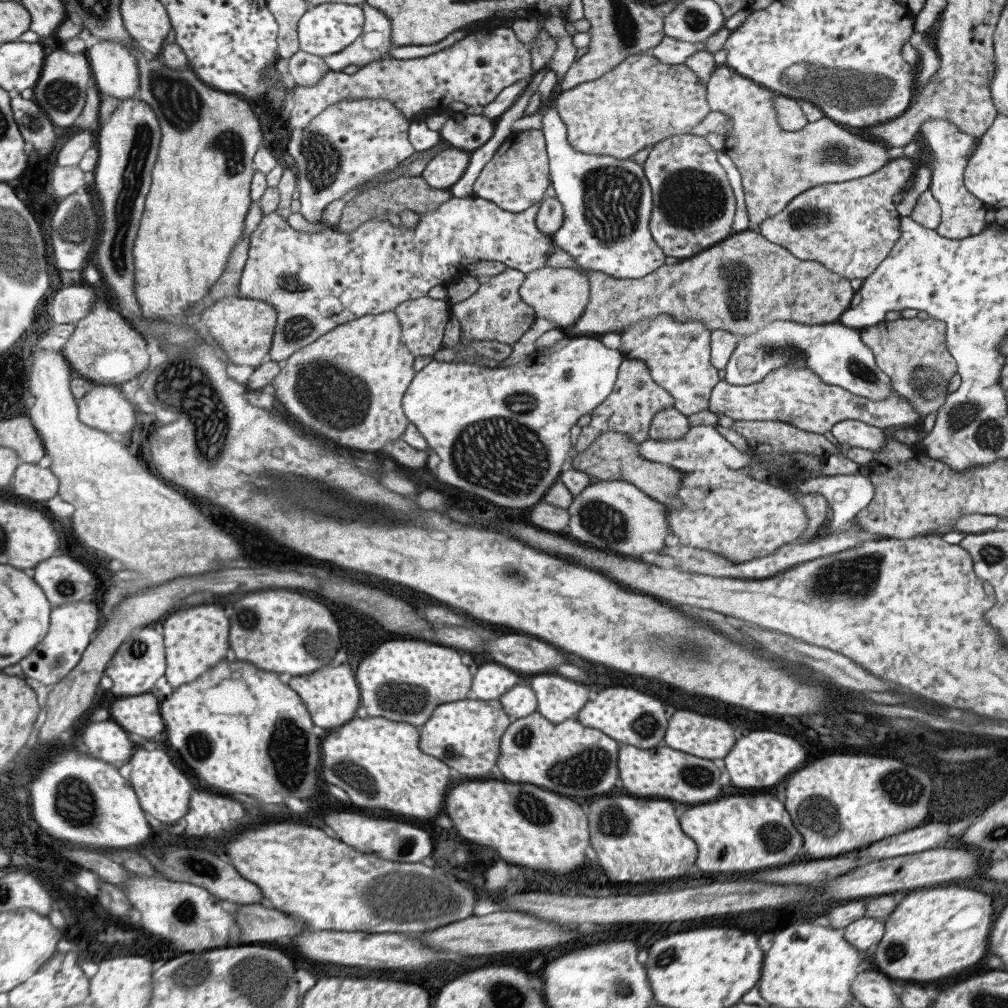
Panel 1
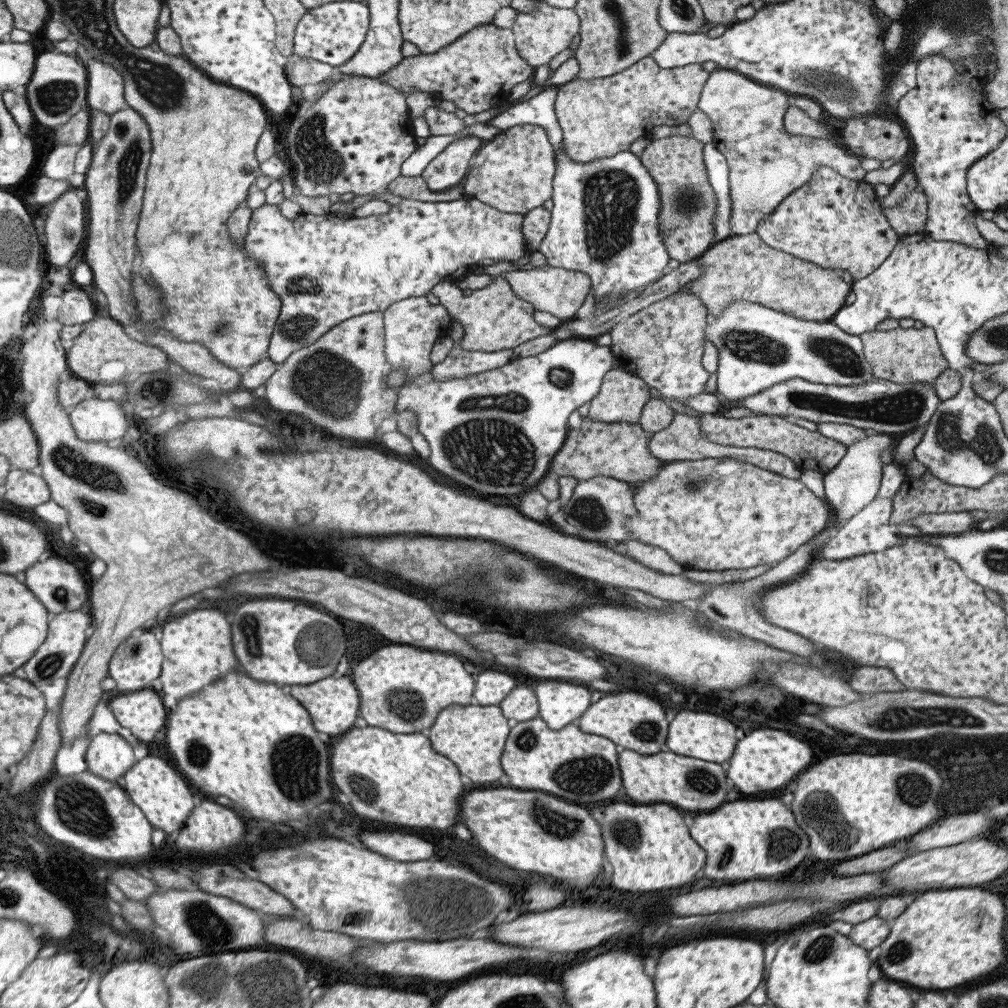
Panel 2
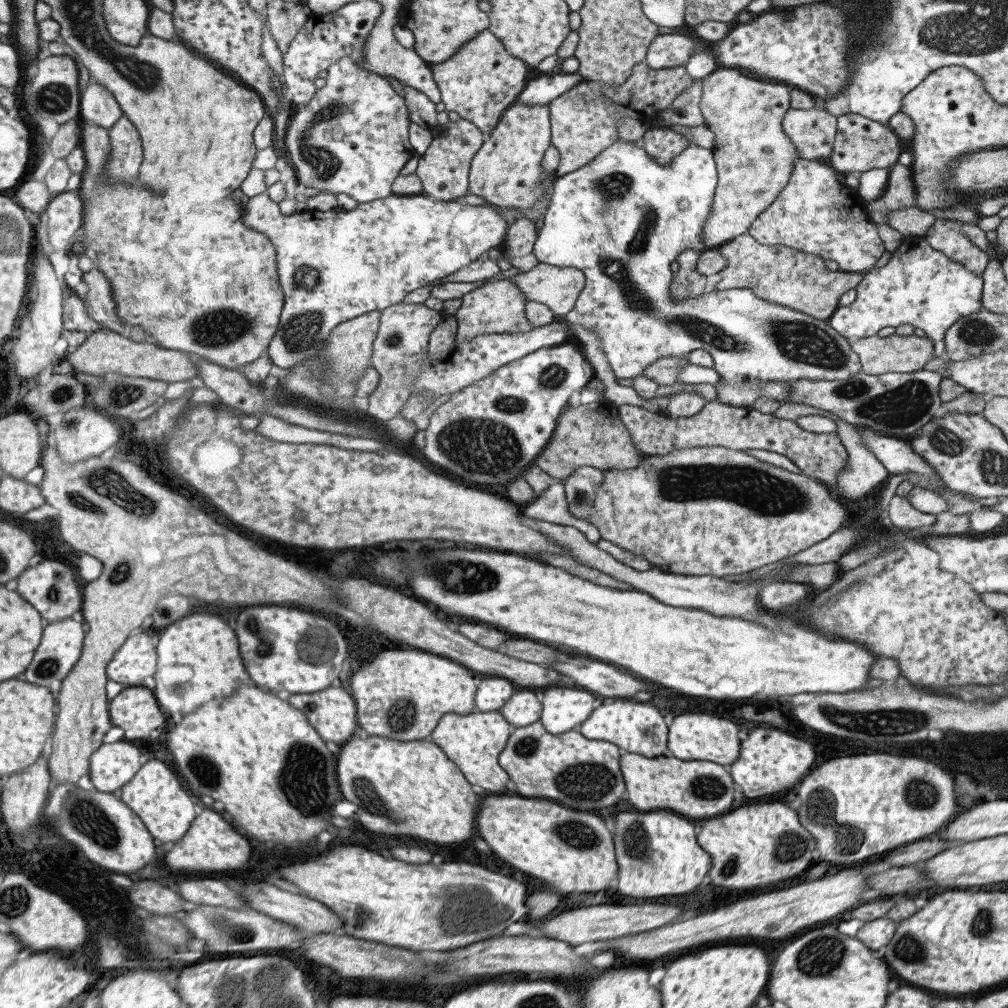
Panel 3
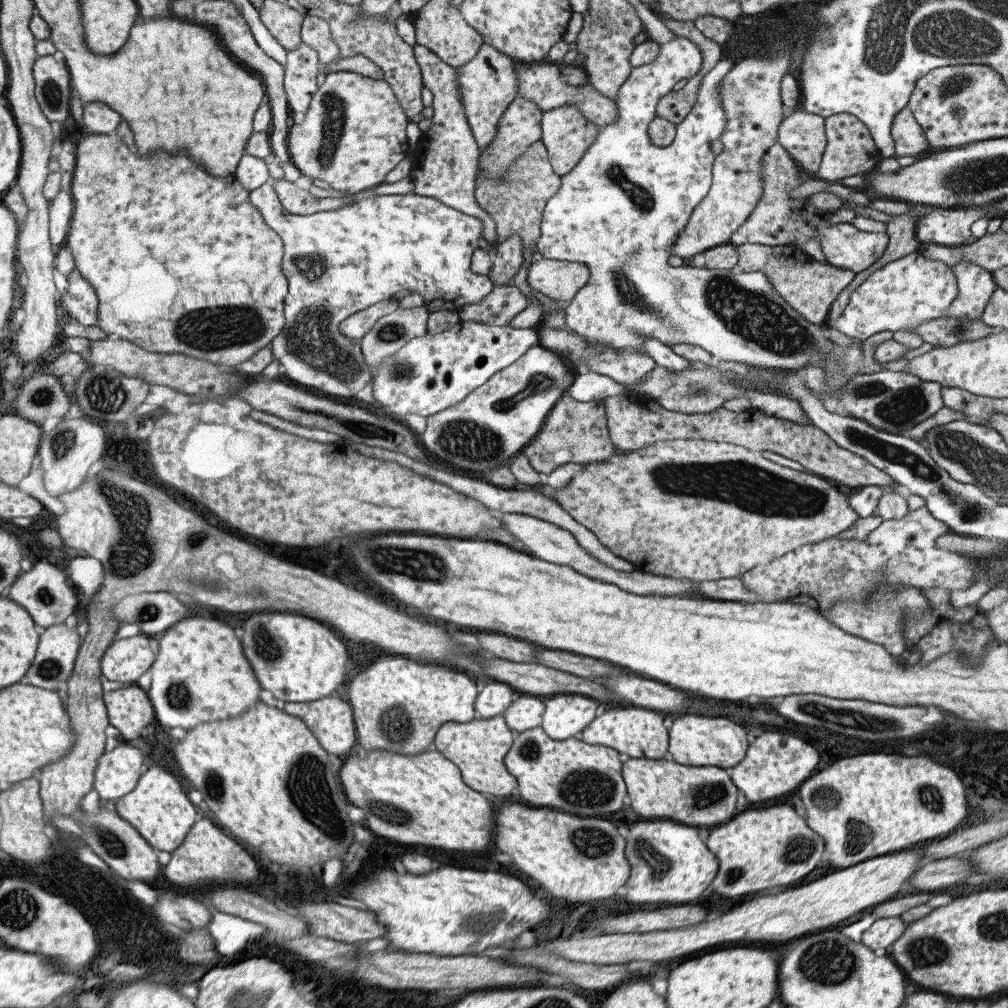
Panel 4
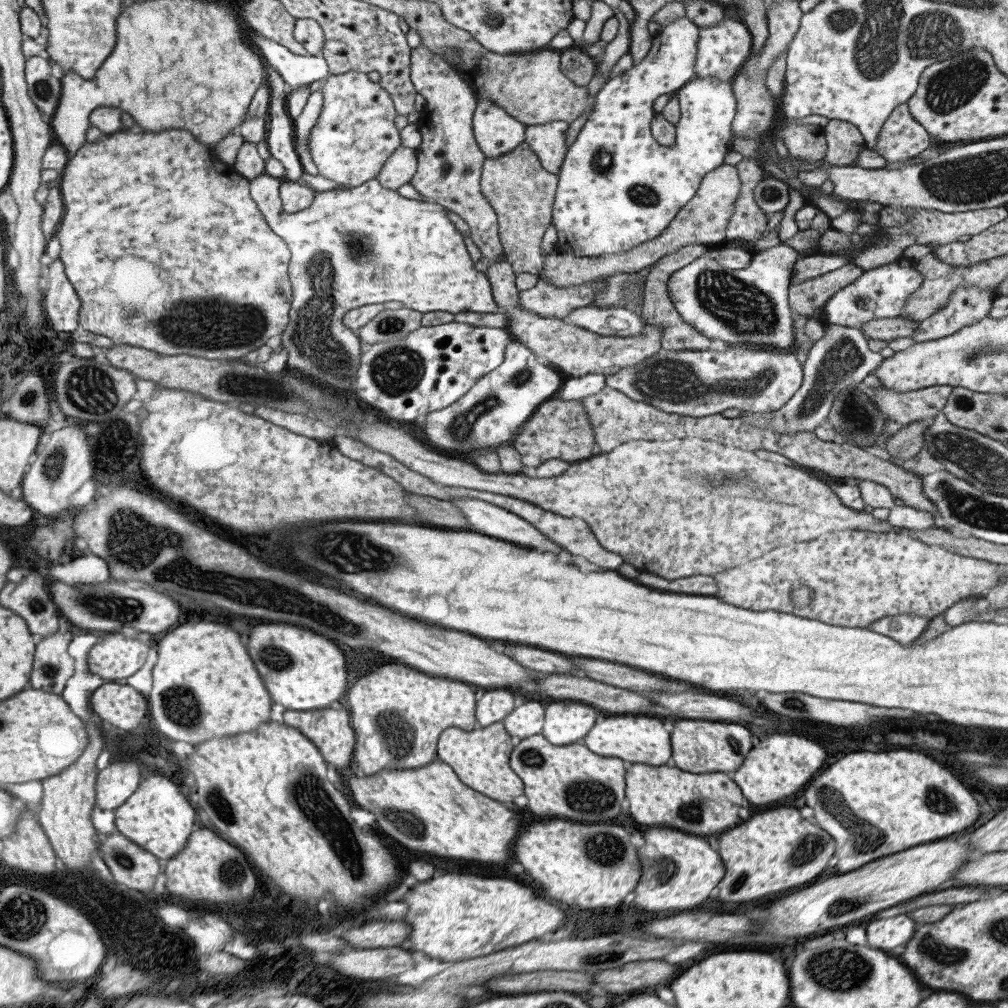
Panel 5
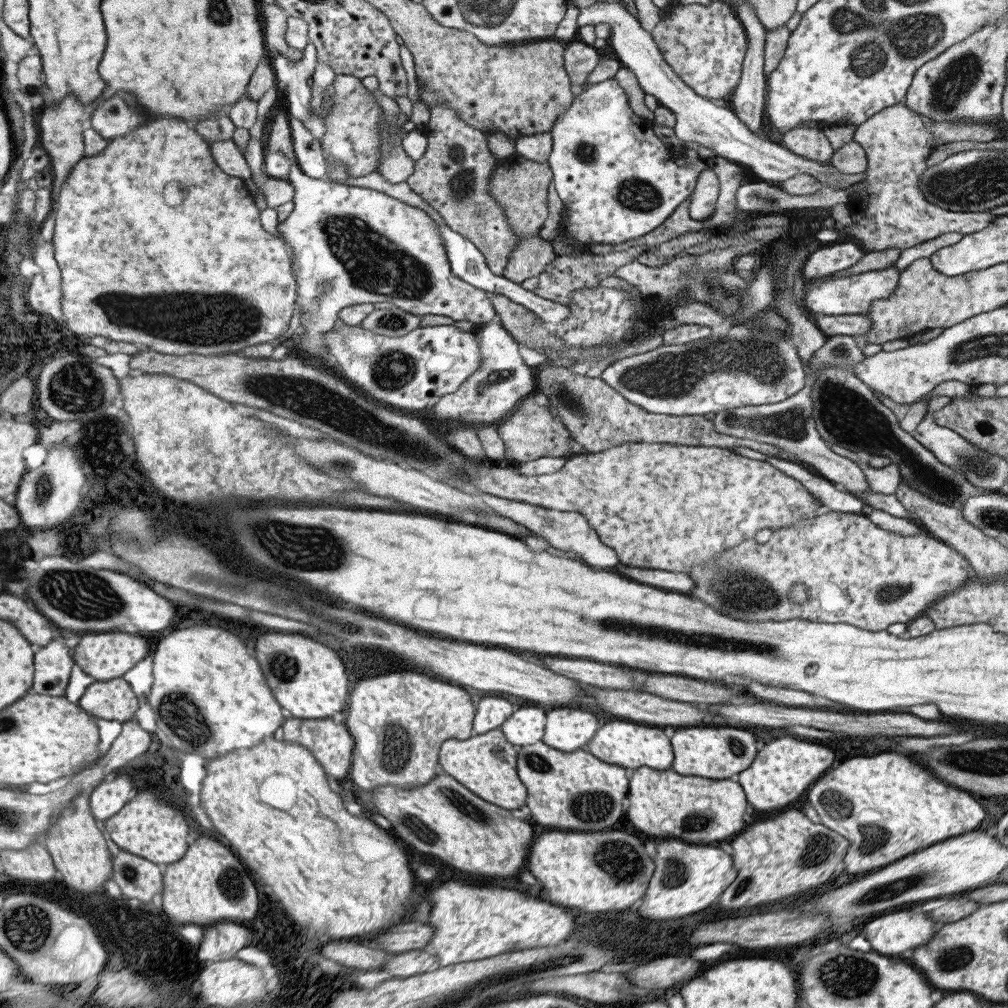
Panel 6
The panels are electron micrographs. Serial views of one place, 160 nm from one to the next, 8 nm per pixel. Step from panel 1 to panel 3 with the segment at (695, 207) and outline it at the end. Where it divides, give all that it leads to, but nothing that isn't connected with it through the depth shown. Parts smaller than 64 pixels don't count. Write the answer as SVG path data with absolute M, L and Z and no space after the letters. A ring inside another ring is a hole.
M659 125L656 128L646 129L640 145L657 164L664 166L672 162L682 150L685 150L688 140L673 129ZM686 248L675 257L678 273L670 282L670 288L676 297L698 296L703 292L705 277L695 270L699 252Z

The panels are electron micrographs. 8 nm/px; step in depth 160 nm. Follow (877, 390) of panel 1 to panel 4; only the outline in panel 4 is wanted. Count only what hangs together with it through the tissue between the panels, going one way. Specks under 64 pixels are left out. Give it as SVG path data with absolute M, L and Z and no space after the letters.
M679 35L674 37L660 44L655 60L631 69L612 100L617 106L618 117L611 124L600 127L594 143L578 163L560 177L559 188L548 198L542 210L536 252L542 258L584 264L589 271L584 285L565 304L564 317L568 330L576 332L587 344L628 348L633 352L646 352L640 336L650 336L668 347L672 344L699 346L710 356L715 356L722 365L748 365L798 374L806 364L821 368L827 353L835 345L824 335L824 325L807 322L773 290L762 272L718 270L685 264L671 267L667 264L670 248L688 223L688 216L709 190L715 156L709 146L713 140L720 138L726 123L719 105L720 80L733 66L731 60L721 59L707 71L701 77L694 105L676 124L672 143L663 148L653 146L646 128L654 117L657 102L670 92L675 82L683 78L689 80L702 63L701 51L693 40Z

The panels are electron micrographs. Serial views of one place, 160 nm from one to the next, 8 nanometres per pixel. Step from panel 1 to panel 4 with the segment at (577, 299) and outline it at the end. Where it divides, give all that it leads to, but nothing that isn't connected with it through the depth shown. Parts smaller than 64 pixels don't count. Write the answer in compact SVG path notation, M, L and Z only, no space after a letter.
M542 258L528 265L526 281L535 292L566 304L588 279L584 264Z

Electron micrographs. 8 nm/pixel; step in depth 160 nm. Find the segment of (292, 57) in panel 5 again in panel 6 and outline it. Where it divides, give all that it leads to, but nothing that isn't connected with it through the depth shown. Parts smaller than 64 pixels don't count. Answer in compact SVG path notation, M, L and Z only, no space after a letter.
M313 44L301 51L298 61L290 61L281 53L269 52L270 67L277 85L285 90L287 116L294 116L310 133L314 140L320 142L324 126L322 116L316 116L311 109L311 89L307 80L312 78L316 63L316 50Z

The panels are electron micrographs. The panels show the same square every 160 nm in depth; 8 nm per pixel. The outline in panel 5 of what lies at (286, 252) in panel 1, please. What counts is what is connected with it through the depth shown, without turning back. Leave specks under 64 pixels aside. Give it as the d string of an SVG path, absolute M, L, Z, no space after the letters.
M263 173L253 178L253 180L250 180L249 187L250 196L254 199L255 204L265 217L266 223L274 233L279 235L279 238L285 242L290 252L286 271L293 294L291 295L290 309L288 310L288 323L282 330L280 337L280 344L283 350L287 352L286 368L294 368L293 370L295 372L296 370L300 370L299 374L307 374L311 380L317 380L331 391L335 392L335 388L339 388L339 390L349 390L349 392L351 392L353 382L356 379L360 359L359 341L357 337L352 334L352 331L342 323L342 316L348 310L365 306L366 304L379 304L389 302L389 300L397 300L397 302L401 302L404 307L420 312L421 314L433 311L448 312L452 315L463 311L485 314L499 312L498 306L492 299L492 292L486 273L482 273L472 267L472 260L469 258L469 254L467 254L461 233L459 233L453 223L449 221L449 218L445 215L446 208L442 207L440 204L425 199L415 200L401 197L396 191L383 188L375 178L349 189L344 187L342 189L332 189L328 191L315 191L312 189L314 192L313 202L307 208L289 214L282 211L280 198L278 197L277 186L280 184L280 181L281 179L276 179Z

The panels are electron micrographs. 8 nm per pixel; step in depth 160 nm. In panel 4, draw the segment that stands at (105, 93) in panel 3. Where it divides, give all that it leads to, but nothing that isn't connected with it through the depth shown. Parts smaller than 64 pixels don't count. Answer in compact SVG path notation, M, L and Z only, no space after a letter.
M101 101L86 104L83 108L84 130L90 133L105 135L116 133L123 119L119 112Z

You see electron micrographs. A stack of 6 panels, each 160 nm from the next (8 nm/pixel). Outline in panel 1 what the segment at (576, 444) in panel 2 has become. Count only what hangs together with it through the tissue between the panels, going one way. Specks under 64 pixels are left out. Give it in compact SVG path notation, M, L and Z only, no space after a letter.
M602 432L595 441L589 442L587 449L574 454L567 468L593 476L599 481L624 480L667 508L674 510L683 508L683 502L679 502L675 496L682 482L683 472L665 464L643 460L639 457L637 442L631 441L622 432Z

